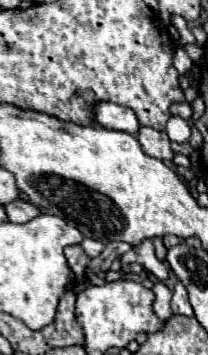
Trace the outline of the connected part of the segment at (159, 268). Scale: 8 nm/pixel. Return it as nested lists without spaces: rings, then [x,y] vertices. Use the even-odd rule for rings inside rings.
[[[145,239],[143,243],[131,247],[131,251],[127,251],[123,257],[121,257],[121,263],[123,265],[129,265],[129,263],[141,263],[147,271],[151,271],[157,279],[165,281],[167,279],[167,267],[155,257],[155,249],[153,249],[153,243],[149,239]]]

